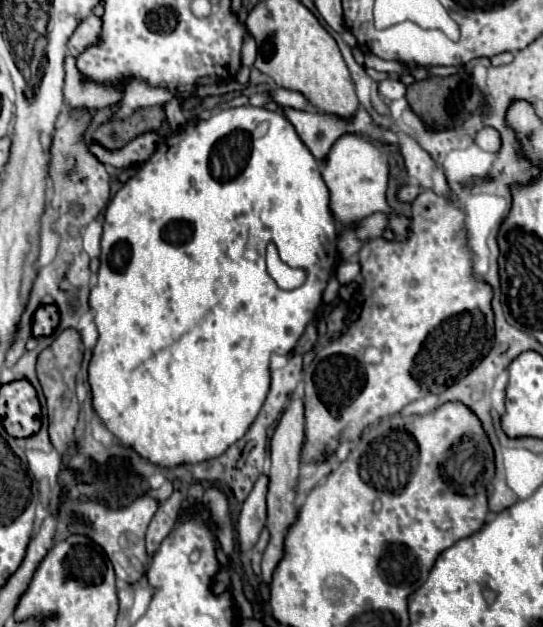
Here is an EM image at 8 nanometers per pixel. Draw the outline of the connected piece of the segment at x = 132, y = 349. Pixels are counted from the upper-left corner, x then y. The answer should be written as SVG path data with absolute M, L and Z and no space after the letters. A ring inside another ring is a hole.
M239 106L227 108L213 114L207 120L197 120L187 124L181 132L163 138L157 144L153 156L141 166L141 170L129 178L121 190L111 198L105 220L103 220L103 242L101 252L107 252L111 244L119 244L119 240L127 240L131 244L131 260L123 272L115 272L107 260L101 260L103 268L97 272L97 284L89 296L89 306L95 310L95 324L99 330L97 344L93 348L93 356L89 362L89 386L93 394L93 410L107 426L107 430L123 444L133 448L141 458L149 460L155 466L175 468L181 464L199 464L211 458L221 456L247 428L253 424L263 400L269 392L269 360L275 350L283 350L289 354L297 340L303 336L307 324L315 318L317 306L321 304L323 290L331 272L335 270L339 252L337 252L337 220L329 208L329 190L319 174L319 164L297 136L293 124L279 112L271 112L267 108L255 106ZM275 242L280 258L291 267L309 270L307 282L297 290L279 290L277 284L265 270L265 246Z

